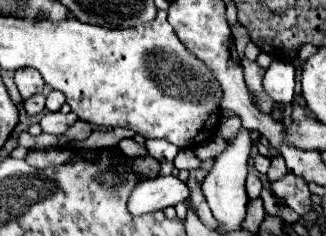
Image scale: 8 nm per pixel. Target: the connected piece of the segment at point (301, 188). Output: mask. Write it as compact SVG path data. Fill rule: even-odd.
M286 174L284 178L270 184L270 190L276 198L280 198L286 206L290 206L298 216L304 216L310 210L310 188L302 176Z

